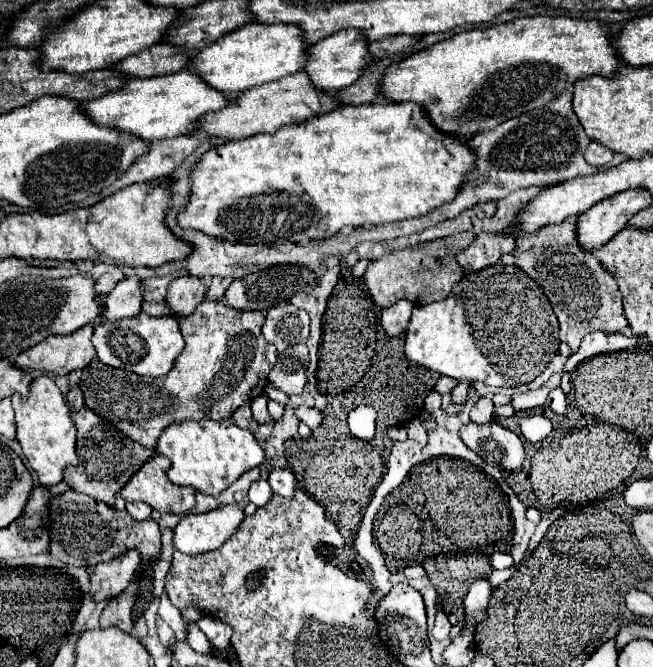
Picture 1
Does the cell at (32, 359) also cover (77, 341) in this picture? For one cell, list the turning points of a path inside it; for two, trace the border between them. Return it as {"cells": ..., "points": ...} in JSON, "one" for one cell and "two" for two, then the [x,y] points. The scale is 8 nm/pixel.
{"cells":"one","points":[[47,351]]}

